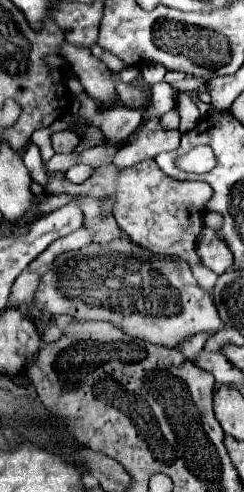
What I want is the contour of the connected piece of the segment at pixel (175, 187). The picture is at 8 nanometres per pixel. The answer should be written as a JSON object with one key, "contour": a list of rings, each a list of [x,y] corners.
{"contour":[[[145,160],[125,170],[117,170],[115,164],[101,166],[83,184],[69,182],[64,178],[64,172],[52,172],[49,173],[49,181],[44,189],[49,194],[113,196],[113,216],[123,234],[129,236],[135,244],[155,254],[185,260],[191,266],[199,264],[195,254],[195,242],[203,228],[205,204],[213,194],[213,190],[205,182],[179,182],[167,176],[155,160]]]}

